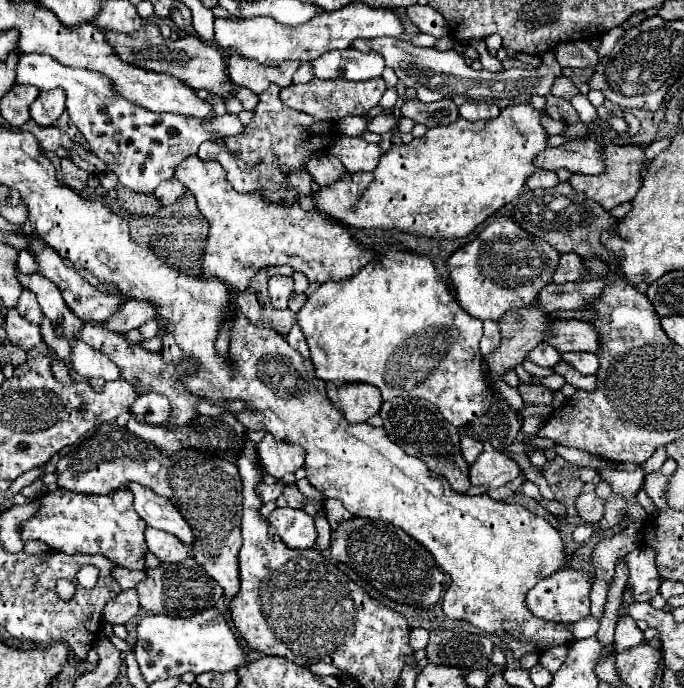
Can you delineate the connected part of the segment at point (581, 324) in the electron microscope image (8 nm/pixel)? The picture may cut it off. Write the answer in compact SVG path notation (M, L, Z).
M558 320L546 342L560 352L596 352L600 348L600 332L596 332L594 324L584 320Z

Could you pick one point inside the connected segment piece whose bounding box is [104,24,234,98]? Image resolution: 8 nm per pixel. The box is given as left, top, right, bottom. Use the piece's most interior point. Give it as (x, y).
(199, 65)

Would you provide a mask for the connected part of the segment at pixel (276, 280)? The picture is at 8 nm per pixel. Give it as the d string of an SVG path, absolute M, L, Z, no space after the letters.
M272 276L268 280L268 292L272 306L288 308L288 300L294 294L294 282L290 276Z

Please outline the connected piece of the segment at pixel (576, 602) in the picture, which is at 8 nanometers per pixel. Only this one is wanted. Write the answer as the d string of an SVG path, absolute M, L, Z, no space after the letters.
M564 568L556 574L552 574L552 578L542 580L540 584L536 584L536 588L532 588L528 592L528 608L532 610L532 614L536 614L538 618L544 618L544 620L578 622L590 614L588 612L590 588L592 588L592 574L576 570L576 568Z

